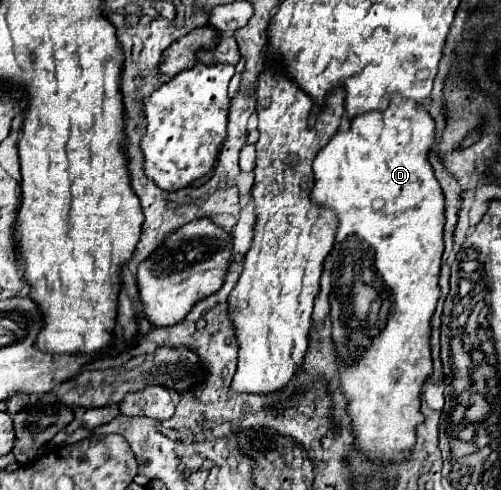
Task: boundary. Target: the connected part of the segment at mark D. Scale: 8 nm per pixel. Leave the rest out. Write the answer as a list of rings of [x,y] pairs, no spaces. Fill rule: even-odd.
[[[401,94],[391,96],[391,104],[385,112],[365,112],[355,116],[349,122],[349,128],[339,128],[333,138],[317,152],[313,158],[313,172],[315,172],[315,186],[311,190],[313,202],[321,206],[329,206],[335,210],[339,218],[339,230],[335,236],[335,254],[333,254],[333,276],[331,276],[331,294],[329,294],[329,304],[331,304],[331,320],[333,320],[333,340],[337,344],[337,354],[339,354],[339,372],[341,372],[341,386],[345,390],[345,396],[349,400],[349,416],[353,420],[353,432],[355,432],[355,446],[373,456],[409,456],[413,442],[415,442],[415,426],[423,420],[423,414],[419,412],[419,394],[421,388],[427,380],[427,376],[433,370],[431,362],[431,350],[429,350],[429,334],[431,334],[431,316],[435,312],[435,304],[441,296],[439,290],[439,268],[441,268],[441,254],[443,254],[443,224],[445,224],[445,214],[443,214],[443,194],[439,182],[433,178],[431,164],[427,162],[429,158],[429,148],[433,146],[435,140],[435,122],[425,112],[415,100],[407,100]],[[357,282],[369,284],[377,290],[377,298],[373,300],[369,312],[363,312],[357,298],[355,298],[355,284]]]

